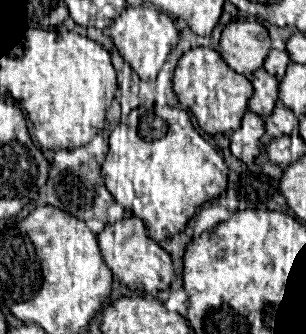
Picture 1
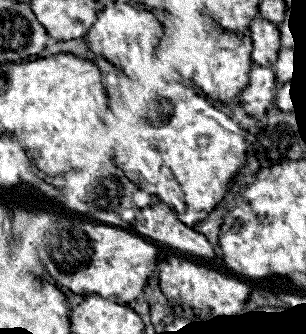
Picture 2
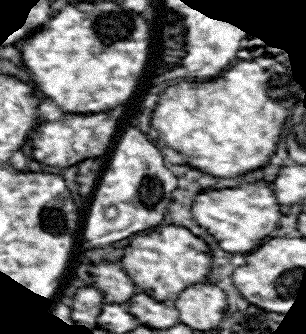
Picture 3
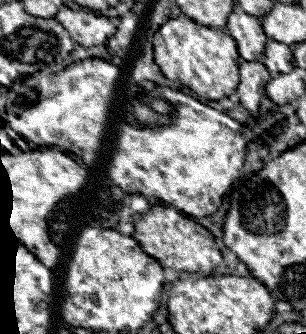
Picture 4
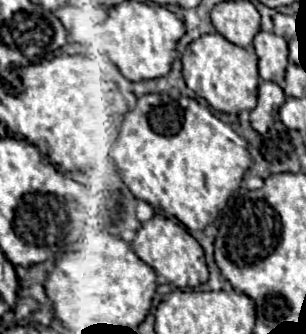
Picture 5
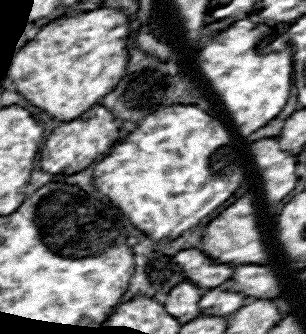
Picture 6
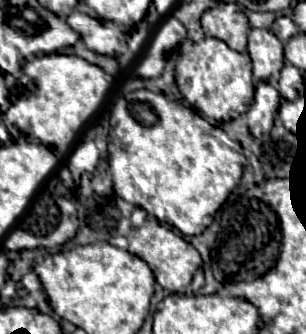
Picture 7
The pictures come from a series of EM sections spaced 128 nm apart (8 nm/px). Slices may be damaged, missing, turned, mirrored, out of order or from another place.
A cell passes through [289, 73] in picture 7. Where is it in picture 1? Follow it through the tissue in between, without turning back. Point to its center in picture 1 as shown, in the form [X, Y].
[283, 121]

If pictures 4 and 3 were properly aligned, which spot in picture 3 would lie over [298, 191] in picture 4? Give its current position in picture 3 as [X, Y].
[43, 256]

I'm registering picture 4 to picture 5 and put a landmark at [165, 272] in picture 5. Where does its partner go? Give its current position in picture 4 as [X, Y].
[173, 263]

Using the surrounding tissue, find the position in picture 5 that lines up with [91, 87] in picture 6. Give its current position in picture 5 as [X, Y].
[120, 259]

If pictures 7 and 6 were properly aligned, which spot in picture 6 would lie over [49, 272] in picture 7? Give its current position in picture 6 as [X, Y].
[100, 22]

